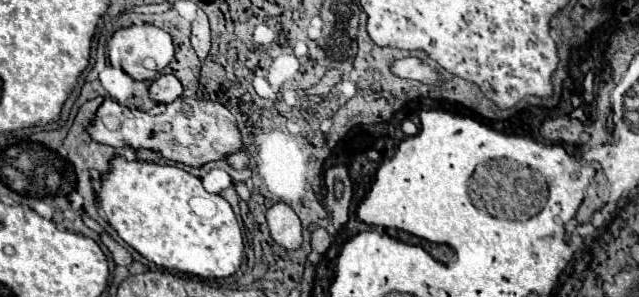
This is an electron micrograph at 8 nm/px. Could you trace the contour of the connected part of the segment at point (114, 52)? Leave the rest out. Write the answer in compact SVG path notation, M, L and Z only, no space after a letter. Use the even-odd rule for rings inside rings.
M152 24L120 28L118 32L114 32L114 36L108 42L110 64L120 66L134 80L154 80L154 78L158 78L160 72L172 60L172 56L174 56L174 46L172 46L170 34L152 26Z

